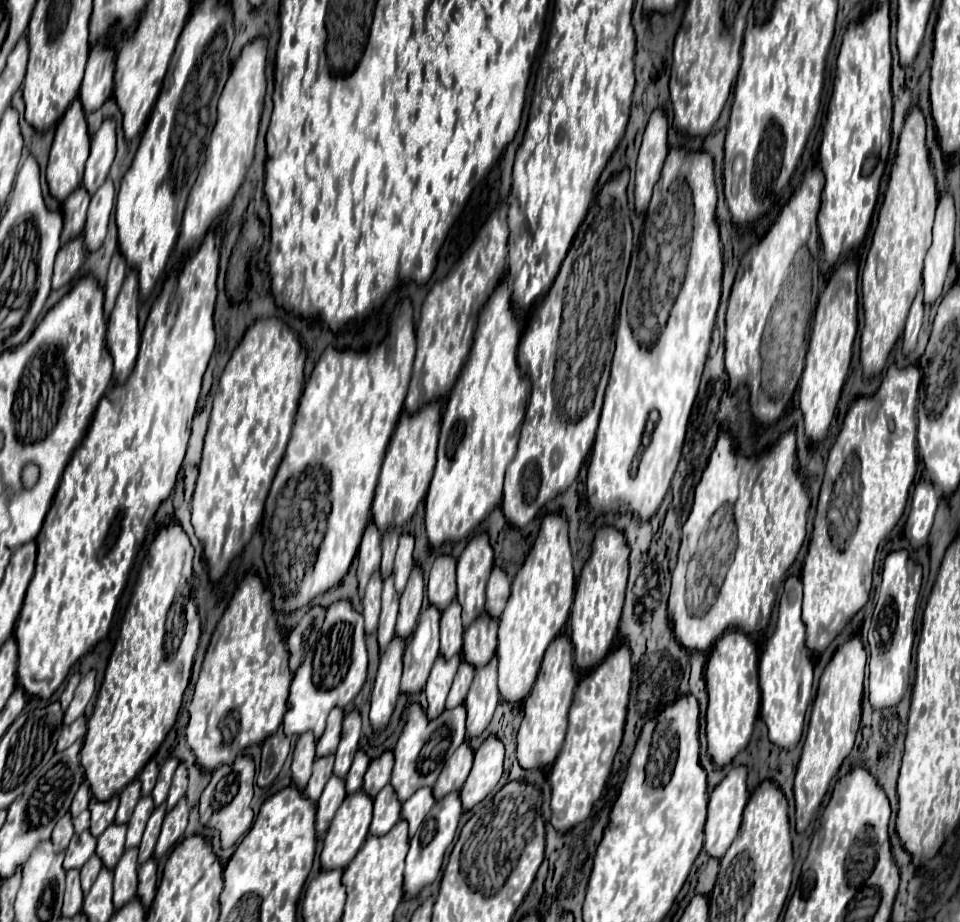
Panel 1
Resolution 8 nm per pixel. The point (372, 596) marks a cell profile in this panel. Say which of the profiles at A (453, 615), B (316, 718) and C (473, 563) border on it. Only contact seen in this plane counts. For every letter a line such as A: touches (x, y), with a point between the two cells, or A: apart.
A: apart
B: touches (364, 624)
C: apart

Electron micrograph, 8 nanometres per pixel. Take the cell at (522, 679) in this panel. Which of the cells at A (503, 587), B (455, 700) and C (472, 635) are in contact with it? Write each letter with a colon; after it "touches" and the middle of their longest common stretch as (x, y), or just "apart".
A: touches (506, 601)
B: apart
C: touches (496, 638)

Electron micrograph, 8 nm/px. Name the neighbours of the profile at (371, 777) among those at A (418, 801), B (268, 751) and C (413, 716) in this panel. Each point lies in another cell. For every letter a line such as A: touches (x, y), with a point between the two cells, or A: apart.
A: apart
B: apart
C: touches (392, 767)

